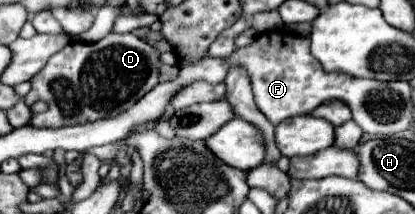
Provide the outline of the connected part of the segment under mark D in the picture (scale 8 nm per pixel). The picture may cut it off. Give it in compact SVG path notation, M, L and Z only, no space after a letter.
M110 33L98 43L72 41L58 51L46 65L32 77L30 93L24 103L32 107L36 101L48 103L44 113L32 113L32 127L64 127L80 125L116 113L128 111L152 87L158 85L158 51L132 33Z

